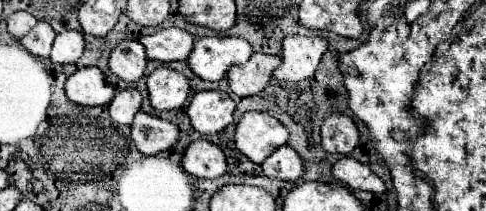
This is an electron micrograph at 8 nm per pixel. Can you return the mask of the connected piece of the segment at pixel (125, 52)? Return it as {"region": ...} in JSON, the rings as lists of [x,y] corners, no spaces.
{"region":[[[140,41],[120,43],[110,53],[110,71],[128,83],[134,83],[144,75],[146,63],[148,63],[148,57]]]}

